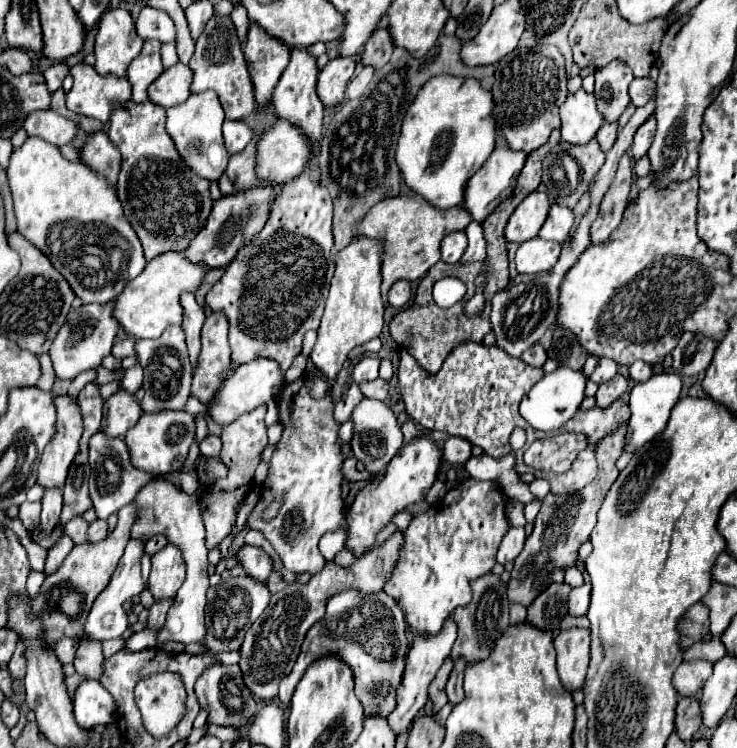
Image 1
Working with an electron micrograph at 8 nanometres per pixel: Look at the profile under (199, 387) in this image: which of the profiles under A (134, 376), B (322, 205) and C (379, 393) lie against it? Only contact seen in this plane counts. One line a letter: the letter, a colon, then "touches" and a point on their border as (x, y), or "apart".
A: apart
B: touches (227, 332)
C: apart

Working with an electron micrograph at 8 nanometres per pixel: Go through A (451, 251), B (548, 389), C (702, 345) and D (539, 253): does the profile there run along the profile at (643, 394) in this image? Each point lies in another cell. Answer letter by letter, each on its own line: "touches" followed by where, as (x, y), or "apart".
A: apart
B: apart
C: touches (676, 373)
D: apart

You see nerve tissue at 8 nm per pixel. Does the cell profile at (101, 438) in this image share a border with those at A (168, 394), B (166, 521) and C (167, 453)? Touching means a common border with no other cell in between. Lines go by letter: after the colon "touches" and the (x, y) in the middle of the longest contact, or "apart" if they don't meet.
A: apart
B: touches (141, 487)
C: touches (133, 462)

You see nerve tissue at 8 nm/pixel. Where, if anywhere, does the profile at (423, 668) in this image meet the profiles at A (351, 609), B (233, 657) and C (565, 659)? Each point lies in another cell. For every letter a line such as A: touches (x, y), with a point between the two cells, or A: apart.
A: touches (401, 683)
B: apart
C: apart

